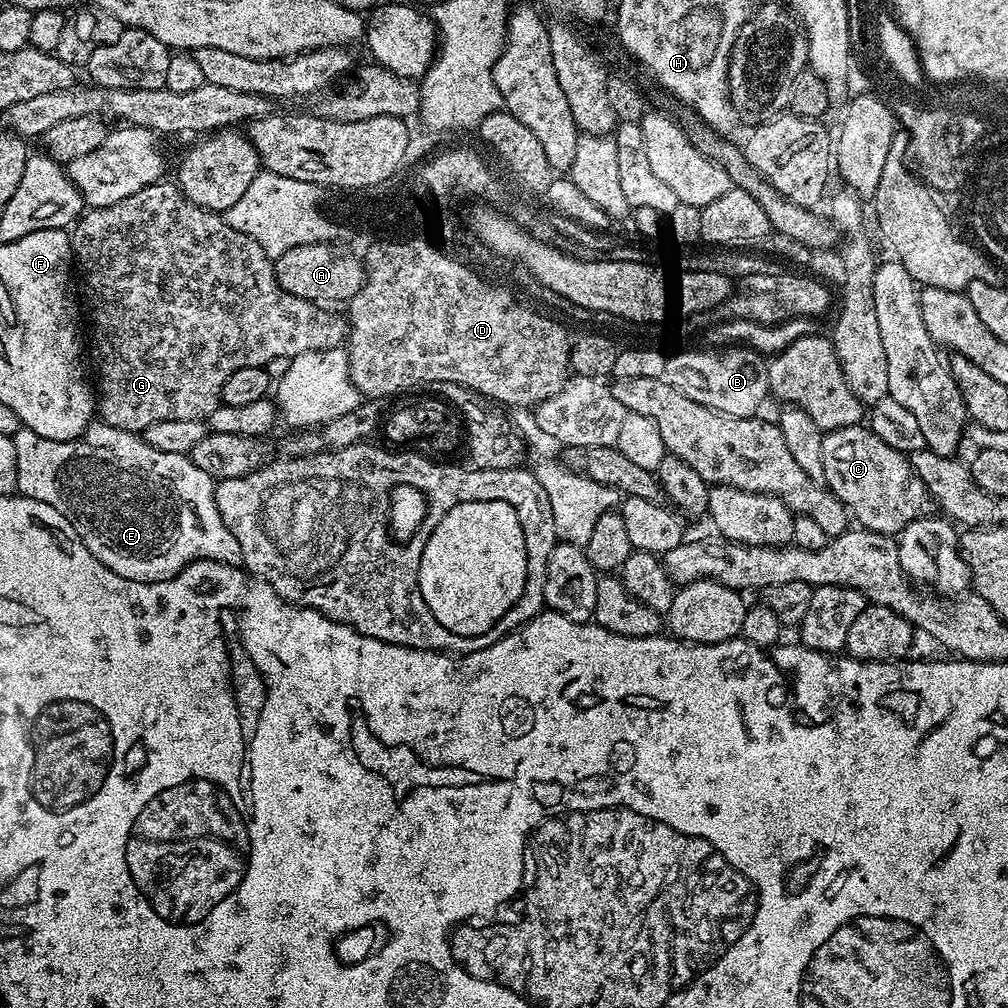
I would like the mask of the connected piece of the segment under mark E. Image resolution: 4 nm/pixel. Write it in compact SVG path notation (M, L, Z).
M103 422L89 424L77 440L51 440L21 427L14 437L17 450L17 489L29 500L46 502L68 519L82 538L86 550L107 568L127 580L171 580L196 560L222 560L243 565L242 546L222 522L216 505L217 481L200 470L190 456L154 450L143 435Z

